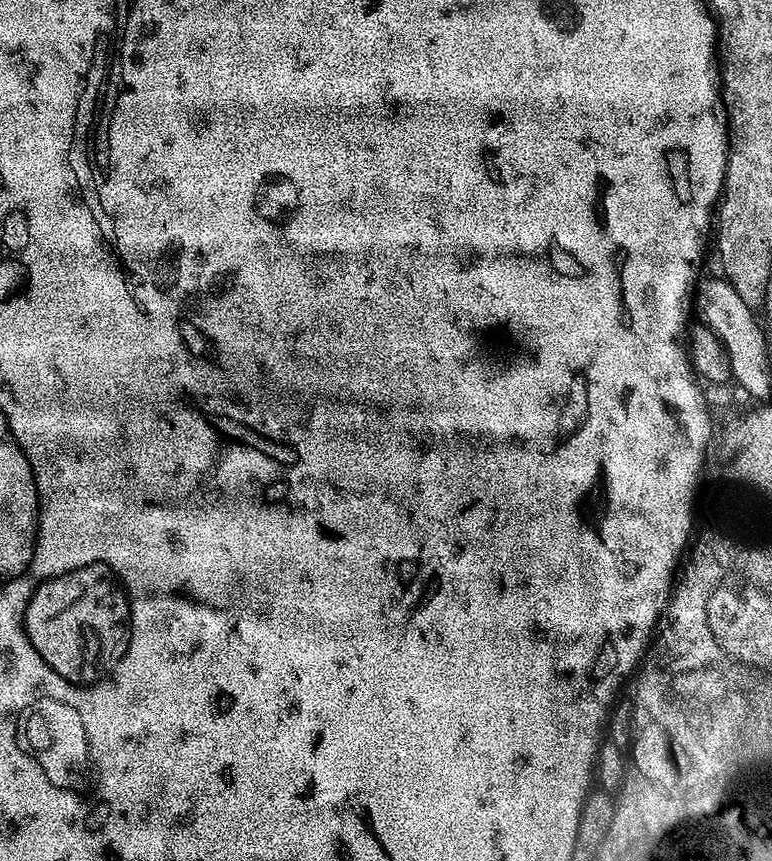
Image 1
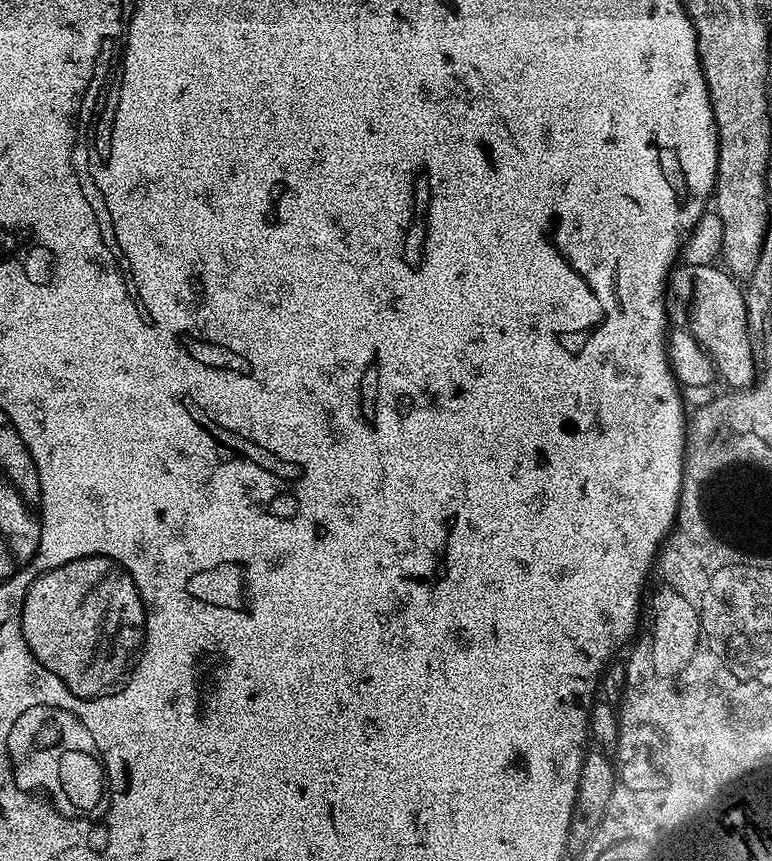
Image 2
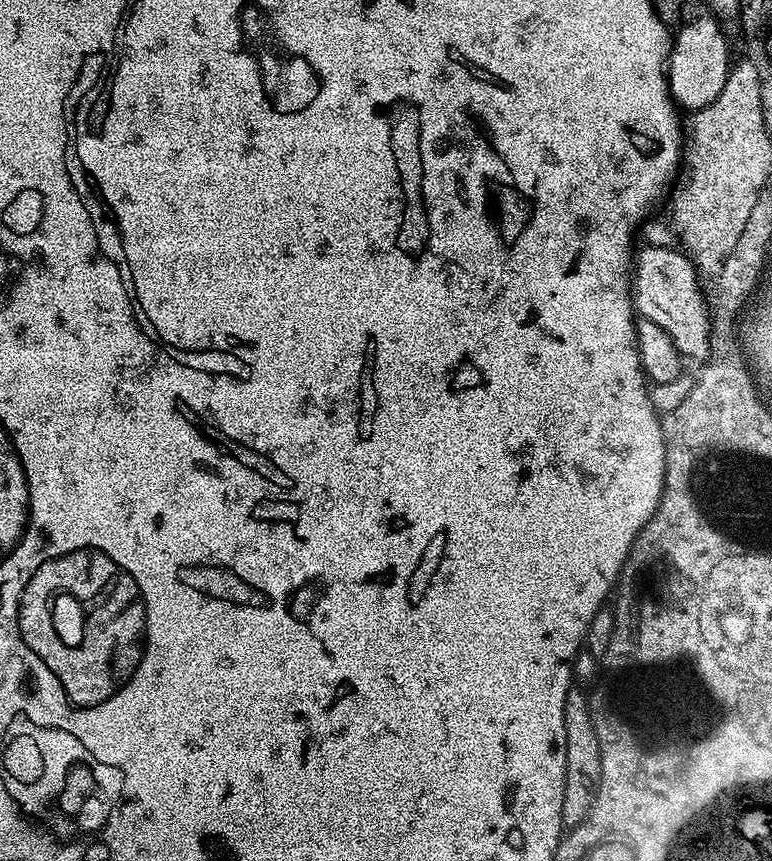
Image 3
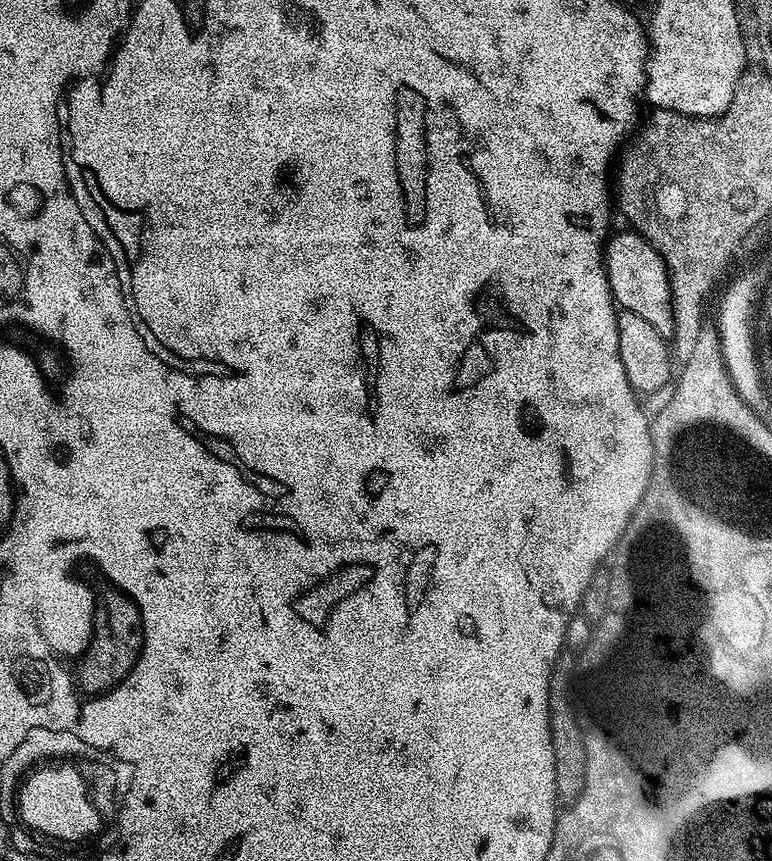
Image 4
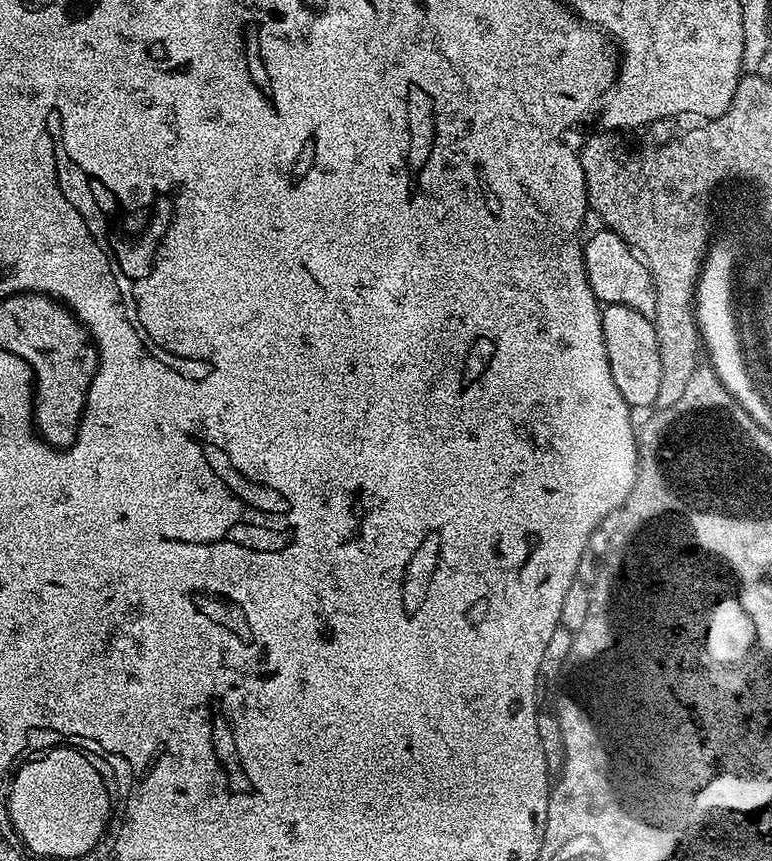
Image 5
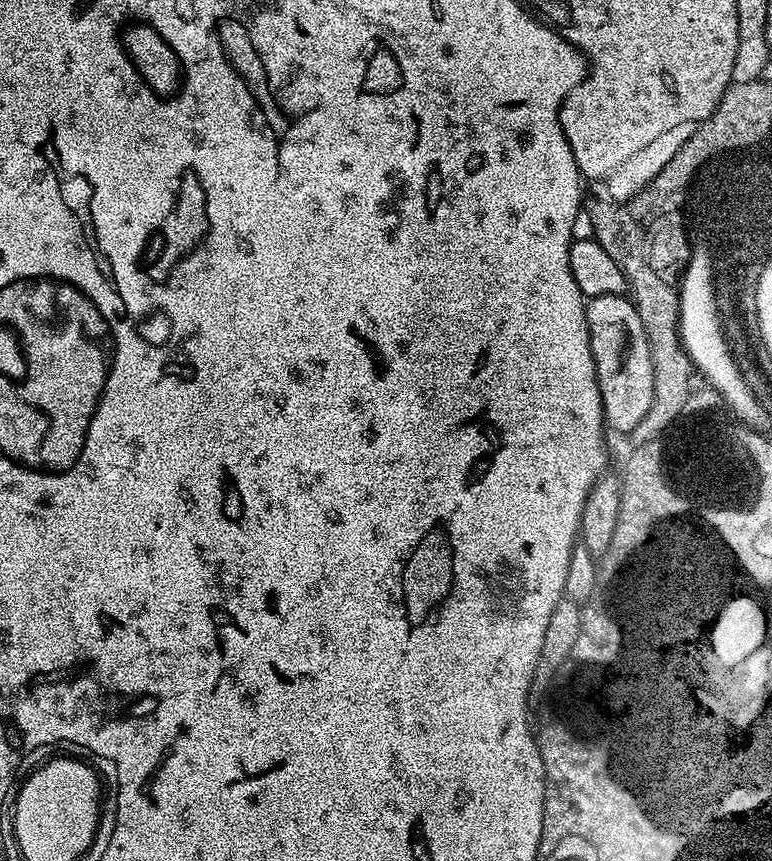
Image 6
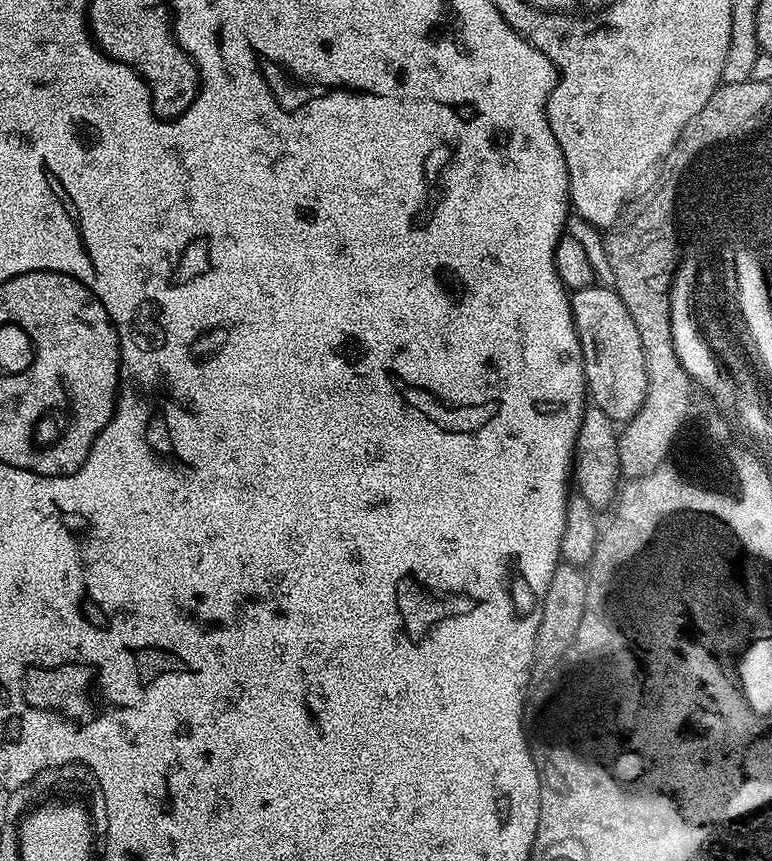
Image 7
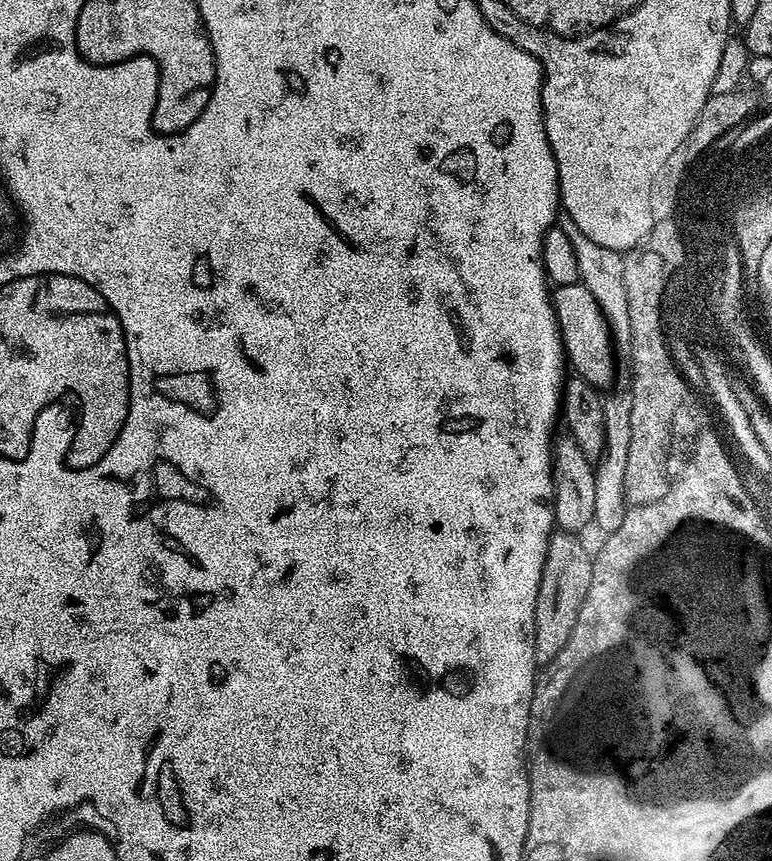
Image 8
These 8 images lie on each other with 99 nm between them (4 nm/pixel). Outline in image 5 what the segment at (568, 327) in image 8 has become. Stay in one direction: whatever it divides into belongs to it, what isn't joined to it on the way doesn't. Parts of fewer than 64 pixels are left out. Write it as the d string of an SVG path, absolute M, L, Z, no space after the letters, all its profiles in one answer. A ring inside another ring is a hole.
M603 305L600 317L606 358L610 362L610 374L614 374L614 386L618 386L618 394L622 394L633 410L651 409L658 398L658 386L662 386L662 358L658 354L655 323L637 310L622 305Z

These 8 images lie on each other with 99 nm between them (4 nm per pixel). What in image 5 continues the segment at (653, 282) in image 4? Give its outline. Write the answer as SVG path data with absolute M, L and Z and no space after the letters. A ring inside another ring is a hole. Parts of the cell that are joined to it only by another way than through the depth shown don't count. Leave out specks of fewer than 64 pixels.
M604 229L591 233L583 243L583 262L590 282L591 292L594 293L601 305L622 305L637 310L648 319L653 319L657 312L657 294L654 290L653 278L646 266L626 246L626 242Z

